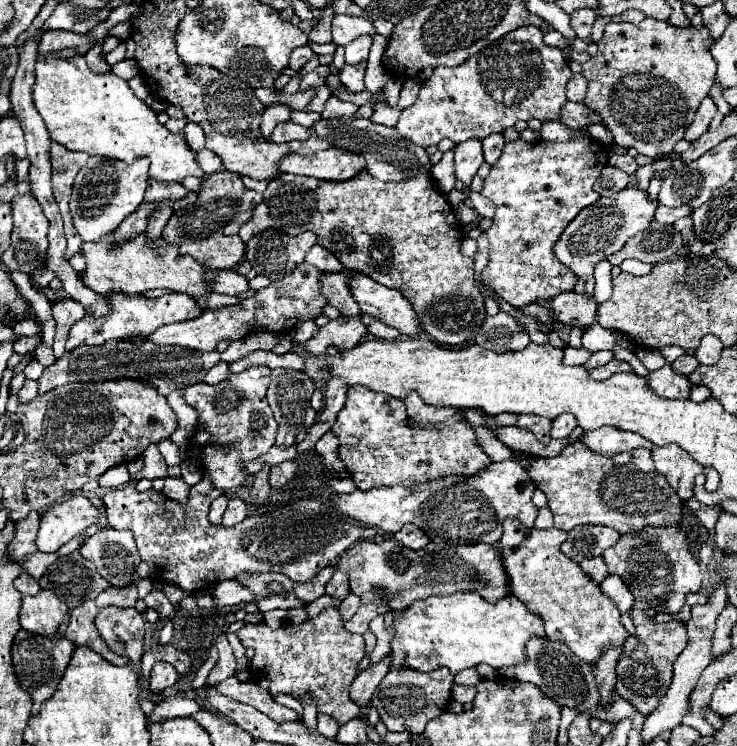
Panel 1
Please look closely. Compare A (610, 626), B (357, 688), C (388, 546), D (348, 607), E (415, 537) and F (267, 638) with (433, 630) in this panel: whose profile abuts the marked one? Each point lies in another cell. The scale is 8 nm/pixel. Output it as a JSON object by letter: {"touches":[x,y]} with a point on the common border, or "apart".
{"A":{"touches":[532,611]},"B":{"touches":[389,662]},"C":{"touches":[437,595]},"D":{"touches":[354,614]},"E":"apart","F":{"touches":[349,630]}}

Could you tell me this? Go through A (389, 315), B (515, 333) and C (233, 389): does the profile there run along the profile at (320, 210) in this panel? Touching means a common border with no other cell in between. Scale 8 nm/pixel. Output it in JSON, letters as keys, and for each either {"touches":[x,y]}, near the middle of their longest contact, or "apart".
{"A":{"touches":[395,290]},"B":{"touches":[477,329]},"C":"apart"}

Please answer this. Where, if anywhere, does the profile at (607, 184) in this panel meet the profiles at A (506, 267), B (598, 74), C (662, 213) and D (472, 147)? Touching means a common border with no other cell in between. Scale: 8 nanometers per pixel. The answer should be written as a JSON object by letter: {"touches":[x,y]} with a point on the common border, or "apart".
{"A":{"touches":[597,179]},"B":"apart","C":"apart","D":"apart"}

